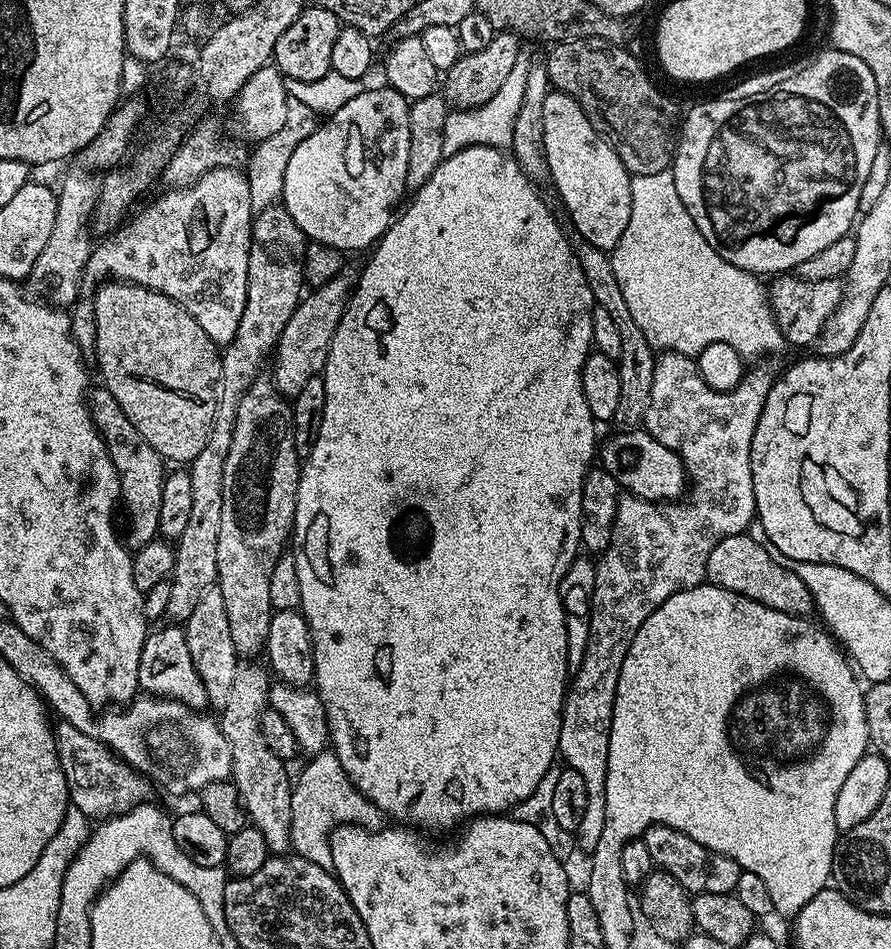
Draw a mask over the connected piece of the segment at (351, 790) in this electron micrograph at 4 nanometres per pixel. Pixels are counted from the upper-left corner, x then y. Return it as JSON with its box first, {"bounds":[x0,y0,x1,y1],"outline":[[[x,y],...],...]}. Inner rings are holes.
{"bounds":[290,750,386,869],"outline":[[[325,750],[317,756],[311,757],[307,763],[308,765],[301,770],[300,777],[295,777],[292,785],[292,797],[290,798],[291,851],[318,866],[331,869],[332,856],[328,852],[328,838],[335,828],[343,824],[353,824],[354,826],[362,826],[371,832],[378,832],[385,827],[386,817],[384,811],[375,802],[363,796],[358,790],[358,786],[354,786],[354,782],[346,774],[346,770],[342,768],[342,762],[338,760],[335,752]]]}

